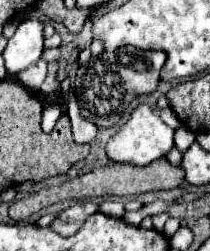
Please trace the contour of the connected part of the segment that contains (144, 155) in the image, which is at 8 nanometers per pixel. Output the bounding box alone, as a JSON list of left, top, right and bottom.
[106,105,174,165]

